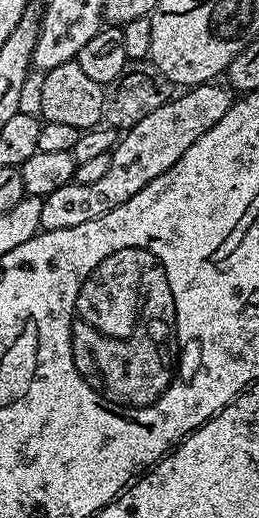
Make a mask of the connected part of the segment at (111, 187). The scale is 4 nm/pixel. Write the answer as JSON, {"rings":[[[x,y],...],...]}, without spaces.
{"rings":[[[221,82],[201,83],[198,87],[183,90],[182,95],[175,94],[160,109],[148,113],[144,121],[136,121],[119,138],[115,148],[110,152],[110,164],[100,181],[91,183],[75,183],[71,181],[60,189],[42,199],[40,209],[41,230],[72,229],[72,225],[84,225],[84,221],[92,221],[136,197],[144,185],[156,181],[160,173],[168,173],[224,113],[234,104],[235,96],[229,86]]]}

